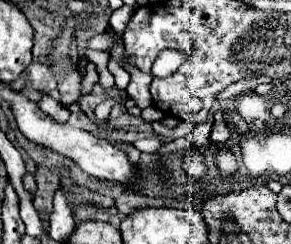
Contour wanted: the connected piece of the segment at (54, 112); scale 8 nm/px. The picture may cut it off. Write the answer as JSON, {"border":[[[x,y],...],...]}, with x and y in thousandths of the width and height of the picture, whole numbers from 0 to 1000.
{"border":[[[134,381],[127,430],[134,430],[134,447],[148,447],[162,471],[175,471],[182,496],[223,504],[223,496],[237,488],[237,455],[230,455],[196,406],[182,406],[182,398],[162,389],[162,381]]]}

